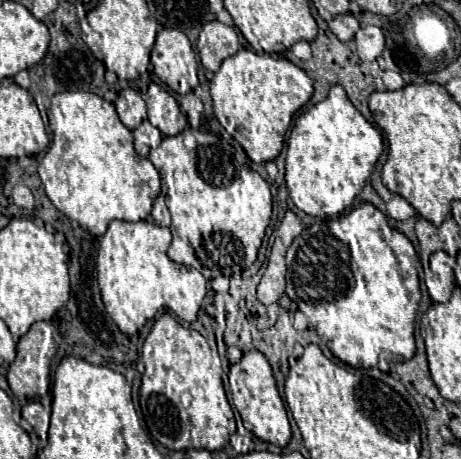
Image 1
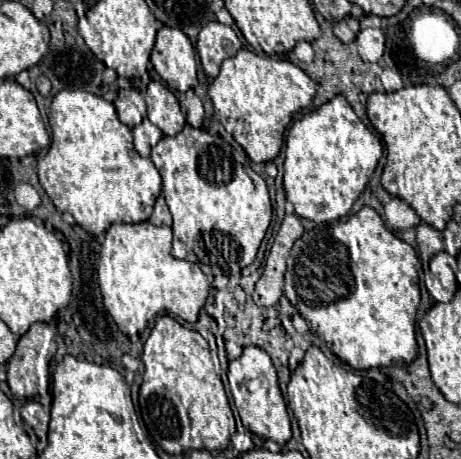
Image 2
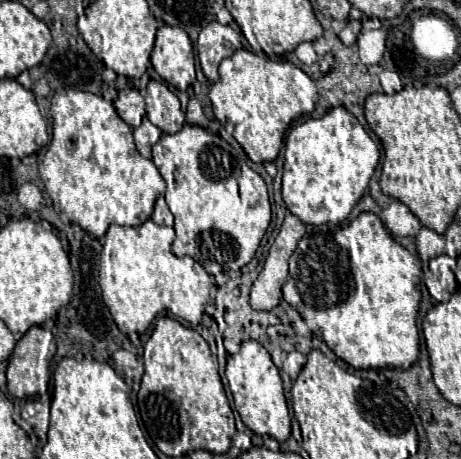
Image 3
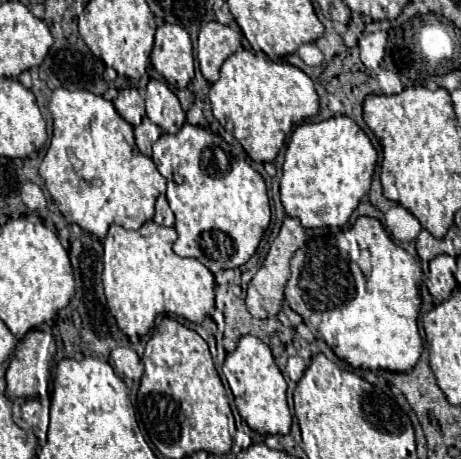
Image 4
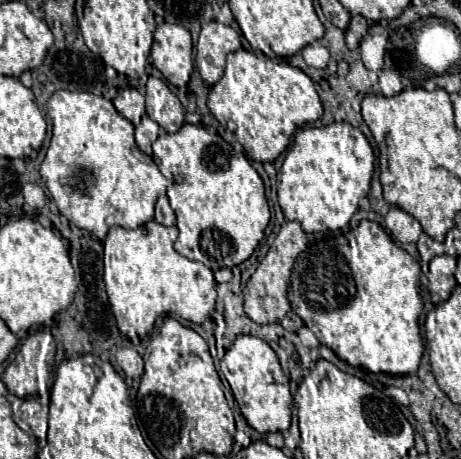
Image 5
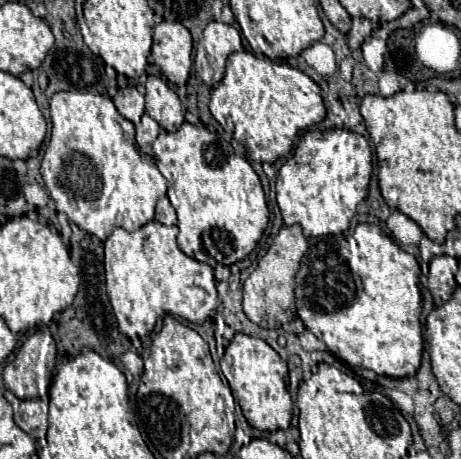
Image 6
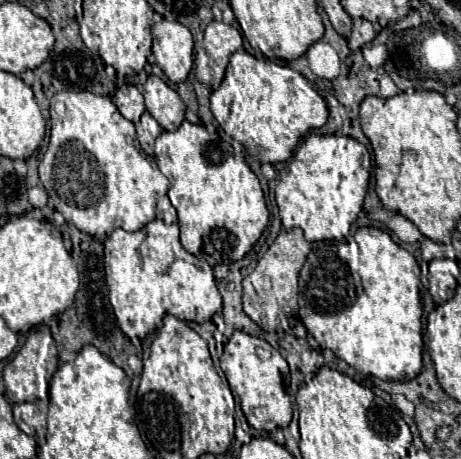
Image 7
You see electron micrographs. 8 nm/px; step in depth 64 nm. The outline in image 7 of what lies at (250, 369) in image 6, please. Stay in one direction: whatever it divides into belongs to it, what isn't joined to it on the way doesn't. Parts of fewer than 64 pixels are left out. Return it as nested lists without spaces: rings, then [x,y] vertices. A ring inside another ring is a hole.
[[[234,332],[224,346],[220,368],[228,378],[230,390],[240,398],[242,412],[252,428],[270,432],[274,428],[286,428],[290,424],[292,404],[290,396],[284,390],[284,374],[288,374],[288,362],[280,356],[276,348],[272,348],[262,338]]]

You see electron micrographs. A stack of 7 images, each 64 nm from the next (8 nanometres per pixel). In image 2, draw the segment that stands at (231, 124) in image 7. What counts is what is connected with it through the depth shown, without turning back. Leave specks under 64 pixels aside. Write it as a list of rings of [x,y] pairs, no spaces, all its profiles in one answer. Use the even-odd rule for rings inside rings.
[[[242,48],[236,56],[220,66],[220,74],[212,80],[208,90],[214,114],[220,124],[246,150],[252,162],[270,162],[280,154],[284,132],[294,114],[308,108],[314,94],[314,80],[287,59],[260,56]]]

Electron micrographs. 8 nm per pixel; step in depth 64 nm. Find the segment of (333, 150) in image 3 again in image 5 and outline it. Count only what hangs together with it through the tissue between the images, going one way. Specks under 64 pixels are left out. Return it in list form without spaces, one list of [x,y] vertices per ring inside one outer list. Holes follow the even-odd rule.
[[[348,122],[300,128],[294,134],[292,148],[286,152],[278,180],[278,202],[286,220],[298,220],[304,232],[348,226],[360,198],[370,192],[374,160],[368,138]]]

